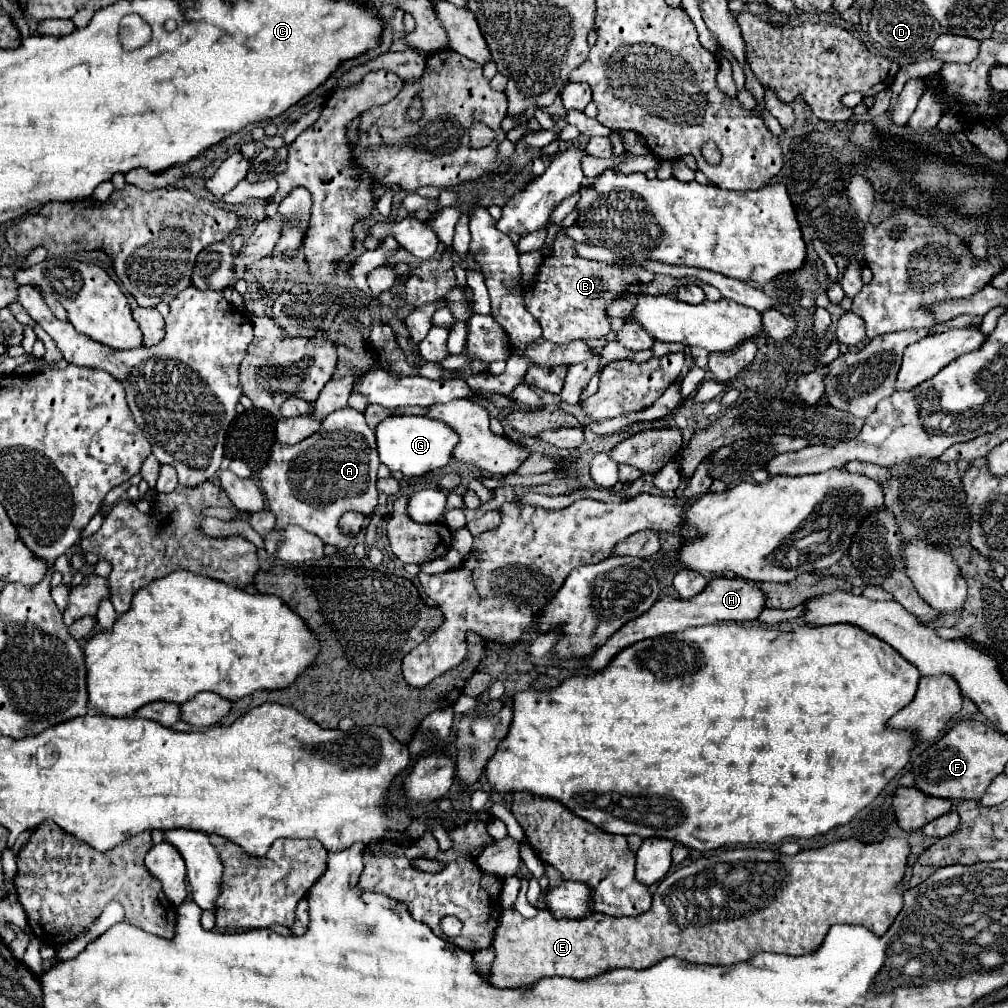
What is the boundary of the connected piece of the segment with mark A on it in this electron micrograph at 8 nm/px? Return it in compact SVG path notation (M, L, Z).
M341 408L341 410L335 410L333 414L329 414L329 418L323 420L321 428L315 434L311 434L309 438L305 438L293 446L275 442L269 462L255 474L255 478L267 496L269 510L273 510L277 516L279 528L301 526L303 530L319 536L325 544L331 544L331 546L343 550L343 548L355 544L357 538L343 536L337 522L349 510L361 512L363 516L373 514L373 510L379 502L379 492L375 488L377 466L379 466L379 454L377 454L377 444L375 444L375 430L371 430L367 426L361 412L357 412L353 408Z

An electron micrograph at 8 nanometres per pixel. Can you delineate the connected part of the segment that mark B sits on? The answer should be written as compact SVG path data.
M559 230L549 256L541 262L537 276L529 288L521 290L525 308L537 318L543 326L541 340L553 344L567 344L571 340L589 340L589 338L605 338L611 330L611 320L607 316L607 308L623 298L629 286L641 284L635 272L607 264L585 260L577 254L575 242Z

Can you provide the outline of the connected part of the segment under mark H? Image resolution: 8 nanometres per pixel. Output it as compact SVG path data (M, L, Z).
M713 578L707 588L689 598L671 598L665 596L659 602L655 602L655 606L641 614L639 618L627 622L625 626L621 626L609 640L607 644L603 644L601 648L597 648L597 652L589 658L585 658L585 662L589 664L589 668L593 670L603 670L613 658L615 654L619 654L623 648L633 646L635 642L653 638L653 636L663 636L663 634L673 634L691 626L705 626L705 624L717 624L717 622L743 622L743 620L757 620L761 610L765 608L765 596L761 594L761 588L757 588L757 584L745 580L745 578Z

